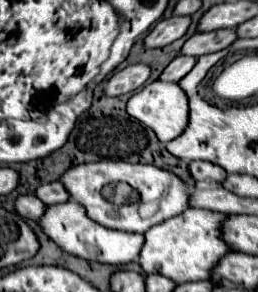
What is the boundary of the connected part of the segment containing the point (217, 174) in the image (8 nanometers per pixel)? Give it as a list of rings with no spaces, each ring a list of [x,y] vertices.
[[[197,160],[197,162],[189,162],[187,164],[187,170],[191,174],[191,178],[195,182],[205,182],[205,180],[213,180],[213,182],[223,182],[227,178],[227,172],[217,166],[217,164],[211,164],[211,162],[203,162],[203,160]]]

